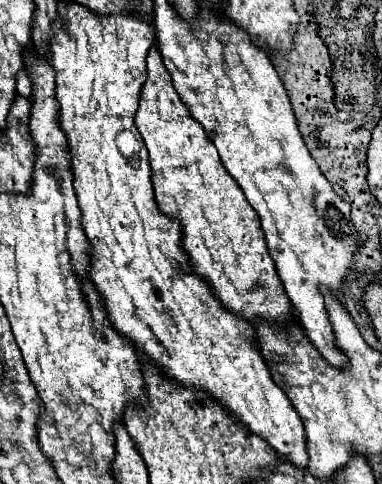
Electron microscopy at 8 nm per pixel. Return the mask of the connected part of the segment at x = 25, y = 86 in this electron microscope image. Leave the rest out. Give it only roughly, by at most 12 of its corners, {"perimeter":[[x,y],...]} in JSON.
{"perimeter":[[27,70],[17,74],[17,92],[25,98],[33,94],[33,82]]}

